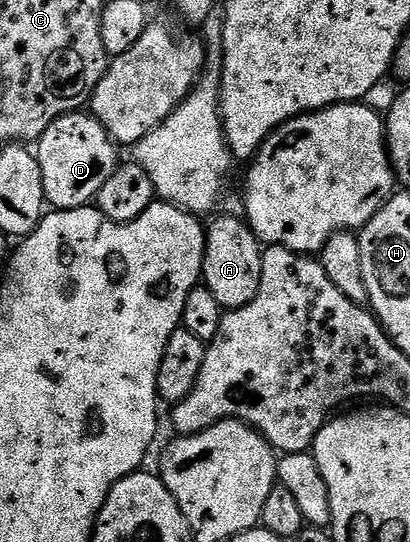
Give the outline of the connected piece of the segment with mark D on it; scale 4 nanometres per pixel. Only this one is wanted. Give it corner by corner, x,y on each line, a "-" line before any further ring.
76,109
70,115
57,117
45,129
45,133
37,140
37,158
41,169
41,185
44,200
56,211
68,211
74,207
88,206
94,200
96,193
105,185
105,177
113,173
113,169
121,162
120,148
107,135
107,130
95,120
95,116

